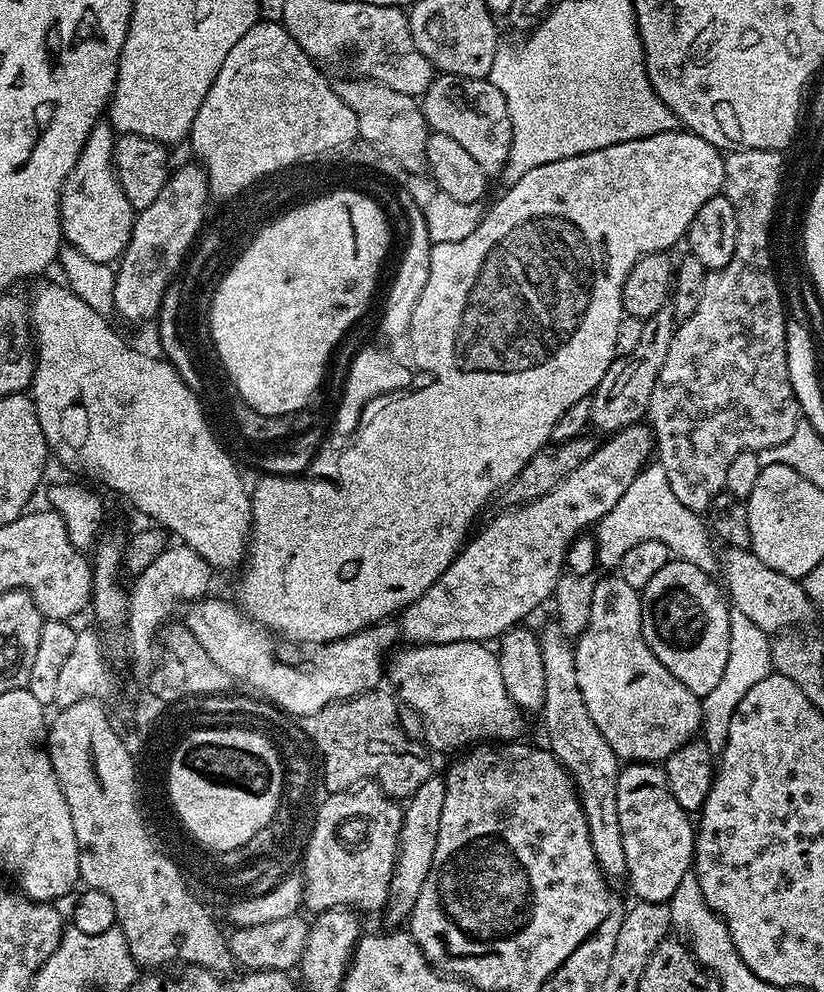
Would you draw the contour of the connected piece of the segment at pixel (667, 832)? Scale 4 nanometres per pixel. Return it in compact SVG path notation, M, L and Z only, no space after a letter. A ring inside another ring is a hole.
M628 762L621 767L616 783L616 801L618 802L618 826L622 830L622 850L626 850L628 875L626 883L632 887L637 901L646 904L667 904L672 899L678 882L689 875L694 864L696 834L689 813L670 794L668 779L663 767L656 762Z

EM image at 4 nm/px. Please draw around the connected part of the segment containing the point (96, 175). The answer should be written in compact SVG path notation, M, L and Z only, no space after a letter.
M97 123L86 138L74 170L70 170L60 190L60 230L63 239L71 247L82 250L86 258L111 265L115 265L128 249L134 219L132 203L126 194L122 194L116 168L112 165L113 143L113 129L107 123Z

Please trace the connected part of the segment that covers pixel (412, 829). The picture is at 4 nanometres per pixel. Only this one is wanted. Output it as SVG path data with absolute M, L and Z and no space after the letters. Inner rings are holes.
M434 774L414 790L414 794L408 797L403 805L404 817L402 818L402 830L400 831L400 849L396 855L396 865L390 878L388 887L388 901L383 909L385 925L400 926L407 921L414 910L414 902L418 902L418 894L422 894L422 882L426 882L426 874L430 874L430 866L434 862L434 846L438 846L438 825L442 822L442 805L446 799L446 786L444 777L440 774Z

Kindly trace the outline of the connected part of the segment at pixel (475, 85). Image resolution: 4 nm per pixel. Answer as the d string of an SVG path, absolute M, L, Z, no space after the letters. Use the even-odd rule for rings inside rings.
M440 74L433 79L430 87L424 92L422 107L426 122L432 132L441 132L454 138L454 142L459 142L474 158L474 162L478 162L478 166L482 166L482 170L488 177L496 178L503 173L504 163L508 161L510 154L512 123L510 122L510 110L506 106L506 98L502 98L502 90L498 90L498 86L491 84L487 78L475 80L474 78Z

